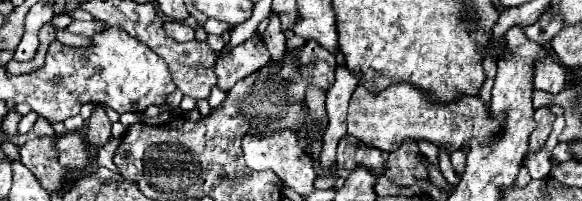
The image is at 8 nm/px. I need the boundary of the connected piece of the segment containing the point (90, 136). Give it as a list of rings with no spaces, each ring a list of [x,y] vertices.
[[[92,104],[92,116],[88,120],[88,132],[86,132],[86,142],[88,146],[106,146],[106,142],[112,140],[112,124],[106,116],[106,110],[102,104]]]

